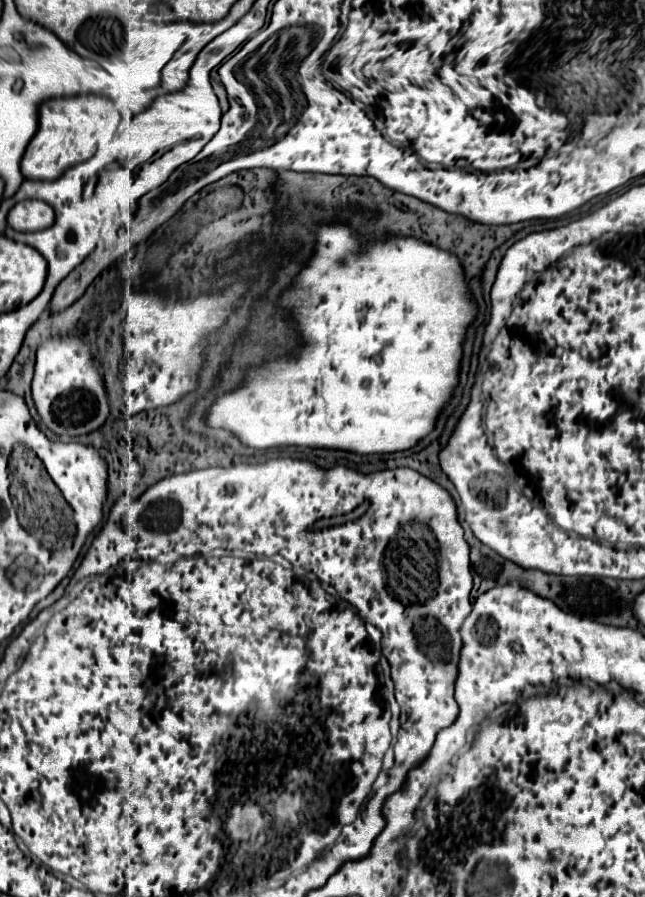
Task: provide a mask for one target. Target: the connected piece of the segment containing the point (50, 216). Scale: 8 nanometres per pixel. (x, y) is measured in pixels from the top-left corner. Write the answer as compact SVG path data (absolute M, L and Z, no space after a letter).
M23 200L11 208L7 222L19 232L37 232L49 228L55 222L55 214L47 202Z

